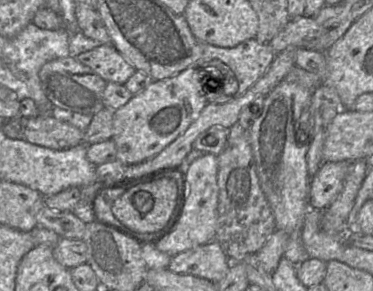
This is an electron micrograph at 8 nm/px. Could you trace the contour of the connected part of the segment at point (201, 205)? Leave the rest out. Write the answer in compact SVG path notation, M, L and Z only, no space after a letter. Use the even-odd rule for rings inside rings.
M205 153L185 167L183 208L175 229L164 237L157 248L174 257L178 253L196 246L212 242L216 238L218 223L219 187L217 184L217 155Z

